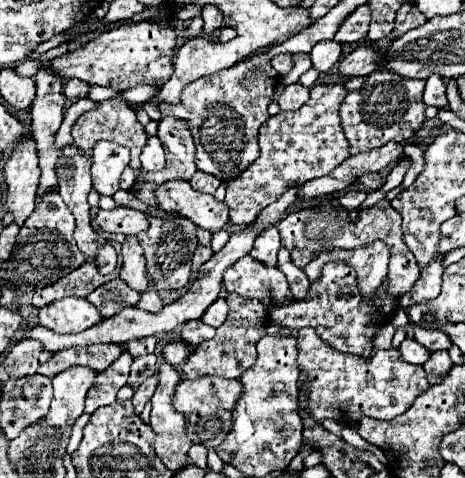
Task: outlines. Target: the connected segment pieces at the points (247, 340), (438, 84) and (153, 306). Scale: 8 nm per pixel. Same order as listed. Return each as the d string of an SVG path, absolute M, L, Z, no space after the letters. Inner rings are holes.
M228 295L226 303L230 311L226 321L216 329L216 337L206 343L200 343L182 365L182 371L188 379L196 379L200 375L240 379L240 375L256 361L256 343L266 335L266 307L262 307L254 299L246 299L240 295Z
M430 75L426 79L426 89L424 89L424 103L434 105L434 107L446 107L446 83L440 75Z
M150 289L150 291L144 291L142 295L140 295L140 301L138 301L138 309L144 309L144 311L160 311L162 309L162 299L160 299L160 295L158 295L158 291L154 291L154 289Z

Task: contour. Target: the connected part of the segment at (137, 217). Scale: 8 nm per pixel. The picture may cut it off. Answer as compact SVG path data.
M116 207L112 211L98 209L96 223L100 231L106 233L122 233L122 235L136 235L148 229L148 219L142 211L130 207Z

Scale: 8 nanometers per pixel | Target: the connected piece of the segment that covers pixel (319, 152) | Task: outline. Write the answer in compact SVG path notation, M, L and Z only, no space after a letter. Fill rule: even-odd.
M342 83L314 85L308 103L290 113L278 113L264 121L258 133L260 157L246 167L236 179L226 181L226 205L230 207L230 221L236 225L248 225L262 211L262 207L274 203L288 187L306 183L316 177L328 175L340 165L348 153L346 137L342 135L338 107L348 95Z

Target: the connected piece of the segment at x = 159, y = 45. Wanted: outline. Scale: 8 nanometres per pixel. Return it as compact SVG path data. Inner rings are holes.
M142 21L108 29L98 37L94 37L92 41L88 41L84 47L68 51L66 55L56 57L44 65L52 65L54 71L58 71L58 75L66 75L66 79L78 77L88 85L102 85L102 87L112 87L116 91L124 91L138 85L166 83L172 71L174 47L176 47L176 35L172 25Z

